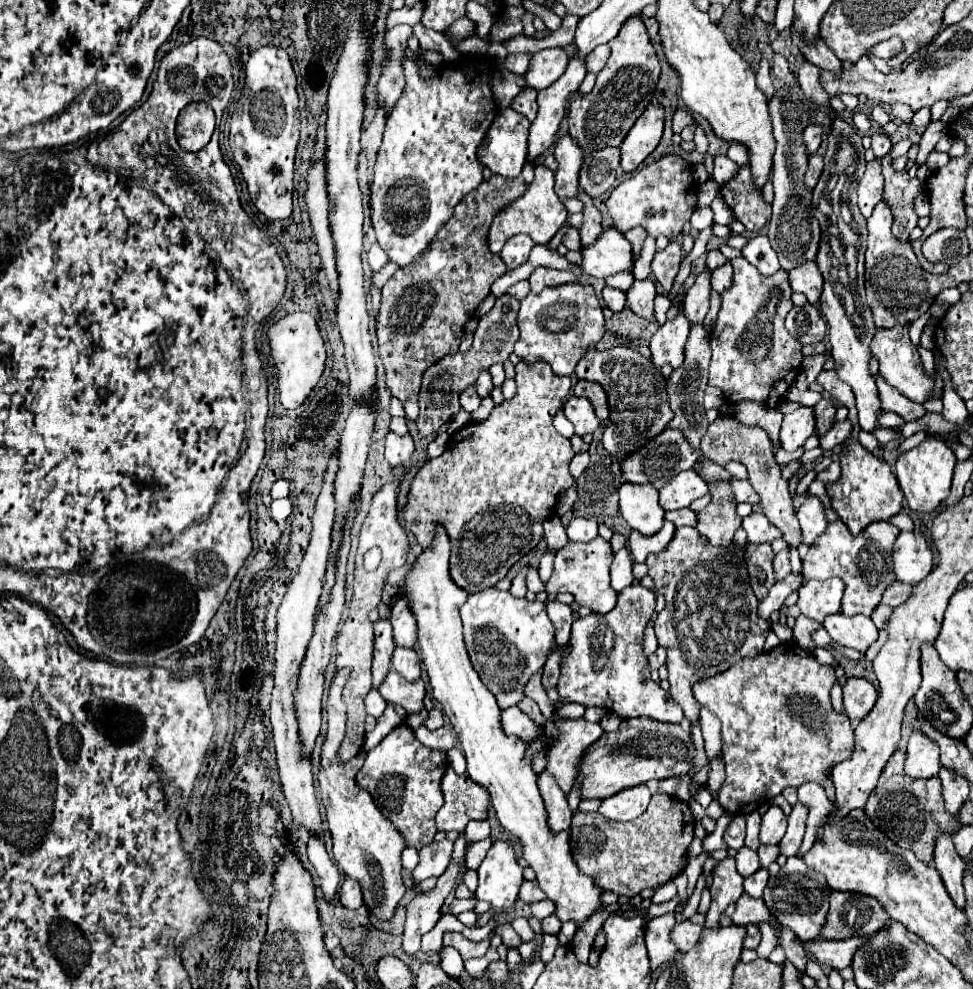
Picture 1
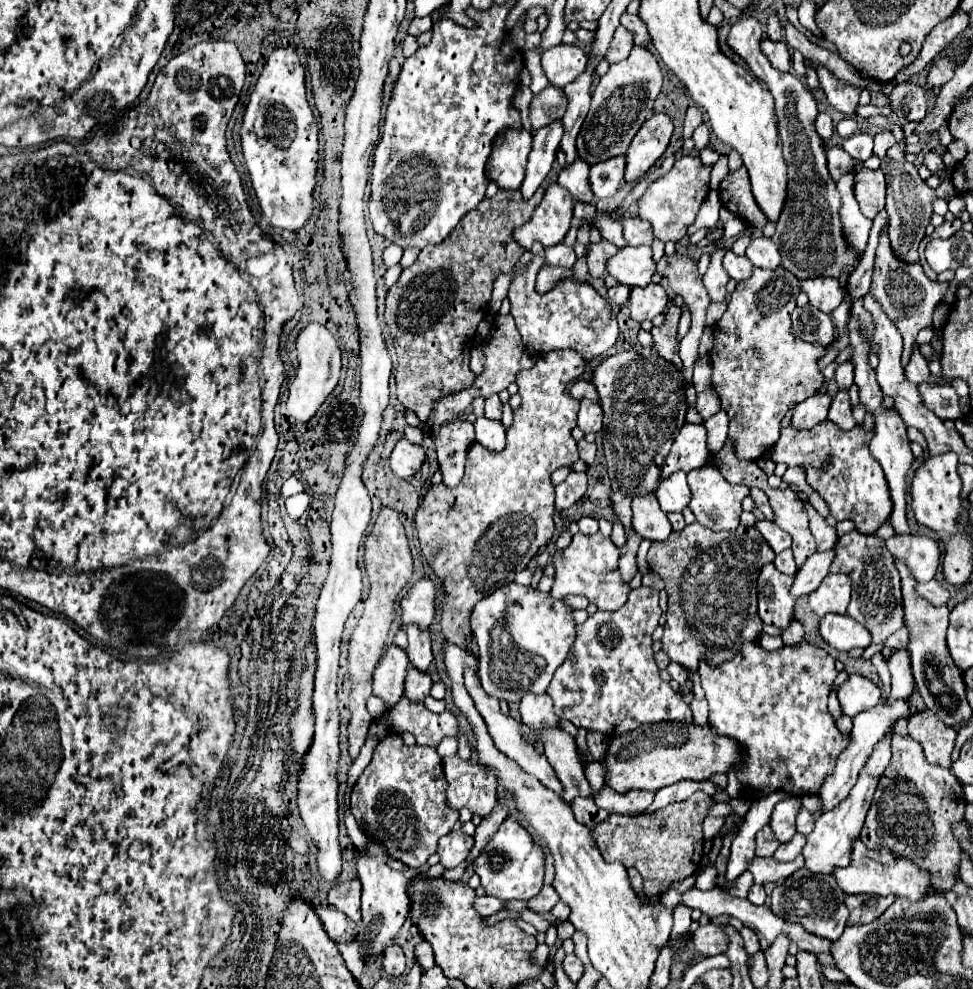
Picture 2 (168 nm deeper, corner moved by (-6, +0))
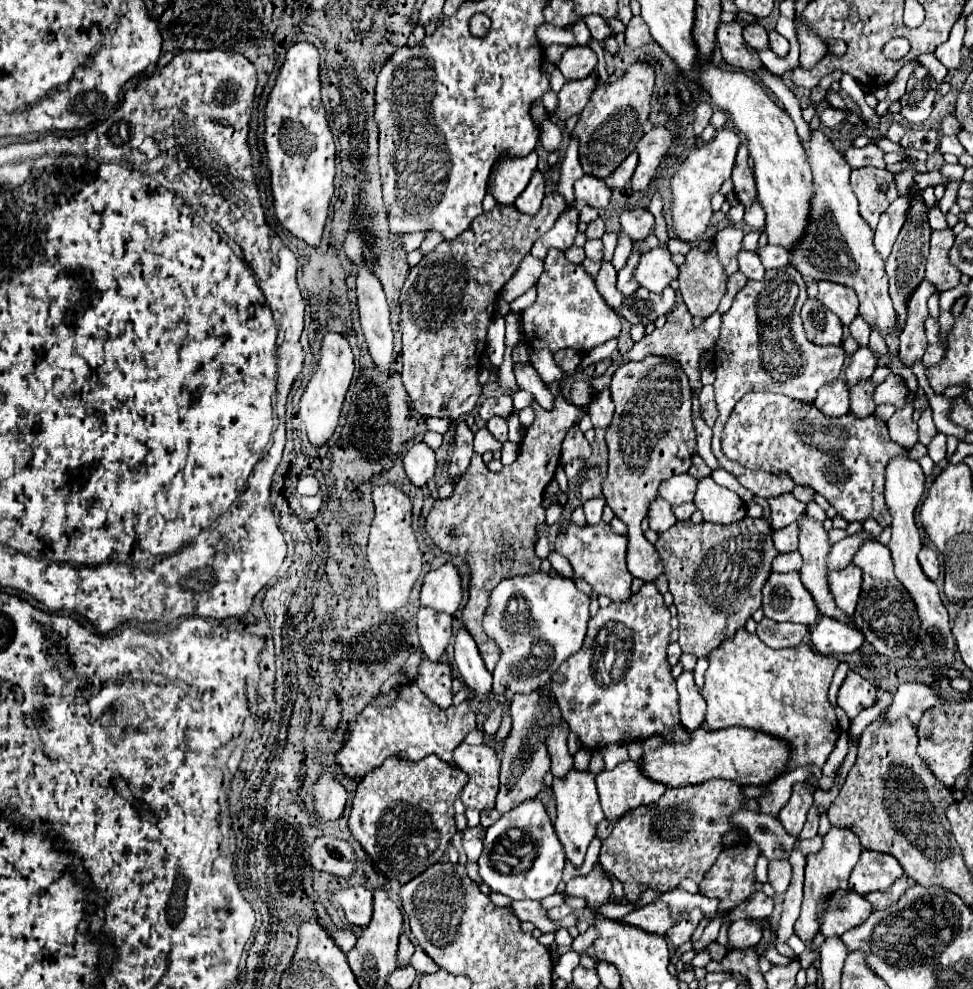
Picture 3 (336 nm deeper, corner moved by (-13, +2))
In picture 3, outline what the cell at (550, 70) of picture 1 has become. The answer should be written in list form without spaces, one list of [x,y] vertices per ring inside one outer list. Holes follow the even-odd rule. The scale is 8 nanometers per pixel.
[[[571,46],[559,60],[559,70],[567,80],[587,78],[597,66],[597,54],[589,46]]]

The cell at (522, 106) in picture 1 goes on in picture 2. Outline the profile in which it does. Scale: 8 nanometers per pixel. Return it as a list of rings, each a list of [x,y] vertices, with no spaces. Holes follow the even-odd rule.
[[[556,86],[544,88],[538,96],[534,96],[534,100],[530,104],[532,128],[540,130],[540,128],[544,128],[556,120],[562,120],[566,106],[568,106],[568,102],[566,102],[564,90],[556,88]]]

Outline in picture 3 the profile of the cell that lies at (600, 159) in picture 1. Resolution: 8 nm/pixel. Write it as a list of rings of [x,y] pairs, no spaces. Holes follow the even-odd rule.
[[[631,152],[631,156],[627,156],[619,168],[615,168],[615,172],[605,180],[605,184],[613,190],[613,188],[623,188],[631,182],[631,176],[633,176],[633,170],[637,166],[637,152]]]

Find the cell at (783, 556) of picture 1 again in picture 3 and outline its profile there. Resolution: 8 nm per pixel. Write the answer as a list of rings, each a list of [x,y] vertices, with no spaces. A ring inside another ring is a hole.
[[[799,552],[779,554],[773,560],[773,572],[791,572],[791,570],[801,570],[801,554]]]

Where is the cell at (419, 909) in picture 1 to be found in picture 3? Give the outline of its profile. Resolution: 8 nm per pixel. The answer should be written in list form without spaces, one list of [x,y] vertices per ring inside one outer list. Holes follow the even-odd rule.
[[[547,688],[539,692],[531,692],[531,696],[513,696],[511,700],[511,716],[513,716],[513,730],[509,732],[503,748],[503,762],[501,762],[501,788],[497,794],[495,810],[499,814],[509,812],[511,808],[519,806],[521,802],[535,798],[543,788],[543,772],[551,766],[551,758],[547,756],[547,748],[543,744],[543,736],[547,736],[547,724],[555,724],[561,718],[557,704],[543,712],[539,706],[539,696],[547,694]]]

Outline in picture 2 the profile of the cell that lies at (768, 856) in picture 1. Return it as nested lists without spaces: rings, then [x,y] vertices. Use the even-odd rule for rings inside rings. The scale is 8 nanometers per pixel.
[[[796,834],[790,842],[780,844],[780,848],[776,850],[774,858],[778,858],[780,862],[790,862],[790,860],[794,860],[794,858],[802,852],[804,842],[806,842],[806,836],[804,836],[804,834]]]

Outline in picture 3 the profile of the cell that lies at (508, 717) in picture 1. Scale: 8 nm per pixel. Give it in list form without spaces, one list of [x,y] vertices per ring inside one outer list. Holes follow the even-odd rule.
[[[571,768],[567,772],[567,776],[555,778],[551,788],[553,788],[555,800],[557,800],[557,820],[555,820],[557,838],[561,840],[563,848],[565,848],[565,856],[573,862],[575,868],[579,868],[583,864],[587,846],[597,832],[595,826],[603,820],[599,794],[597,794],[597,788],[595,788],[595,774],[591,774],[587,770]]]

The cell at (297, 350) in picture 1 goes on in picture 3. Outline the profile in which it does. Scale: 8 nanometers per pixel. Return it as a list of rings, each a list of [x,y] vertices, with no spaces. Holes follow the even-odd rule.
[[[327,332],[321,340],[321,348],[319,348],[319,362],[317,362],[317,370],[311,376],[301,400],[299,400],[299,418],[303,420],[309,440],[319,446],[323,444],[327,438],[331,438],[337,420],[339,420],[339,412],[341,412],[341,404],[345,400],[345,392],[351,384],[353,378],[353,350],[349,346],[349,342],[337,334],[337,332]]]

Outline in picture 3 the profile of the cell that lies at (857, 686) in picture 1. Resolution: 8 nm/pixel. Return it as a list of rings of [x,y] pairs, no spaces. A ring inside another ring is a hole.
[[[851,670],[839,688],[837,706],[841,706],[853,720],[861,710],[873,706],[875,702],[877,702],[877,688],[869,680],[861,678],[857,672]]]

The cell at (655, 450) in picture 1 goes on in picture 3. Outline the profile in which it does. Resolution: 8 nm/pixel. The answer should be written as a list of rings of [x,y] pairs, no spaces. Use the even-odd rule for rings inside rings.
[[[693,454],[689,474],[691,474],[691,476],[695,476],[695,478],[699,480],[699,478],[703,478],[703,476],[711,476],[711,468],[705,464],[705,460],[703,460],[699,454]]]

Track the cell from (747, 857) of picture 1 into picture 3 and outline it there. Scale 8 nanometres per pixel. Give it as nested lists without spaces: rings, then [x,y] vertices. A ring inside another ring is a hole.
[[[788,859],[773,860],[769,864],[769,884],[773,886],[773,890],[777,894],[783,894],[791,882],[791,878],[787,878],[787,874],[791,876],[791,864]]]

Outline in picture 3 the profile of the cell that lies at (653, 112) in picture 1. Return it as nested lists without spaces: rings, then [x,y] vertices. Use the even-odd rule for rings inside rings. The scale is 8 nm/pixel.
[[[665,126],[651,128],[639,142],[637,142],[637,154],[639,154],[639,164],[635,168],[631,188],[633,190],[645,190],[663,160],[663,156],[669,152],[673,134]]]

